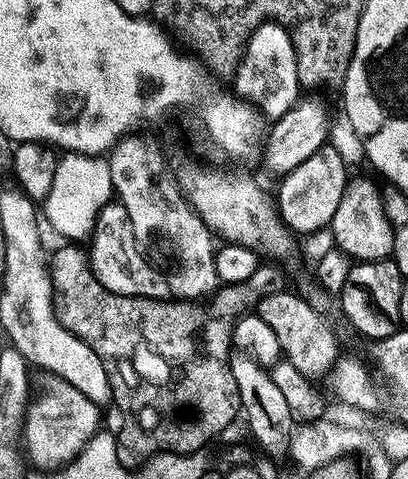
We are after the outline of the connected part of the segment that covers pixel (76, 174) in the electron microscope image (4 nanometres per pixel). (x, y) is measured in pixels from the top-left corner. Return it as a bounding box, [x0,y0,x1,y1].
[42,153,113,241]

